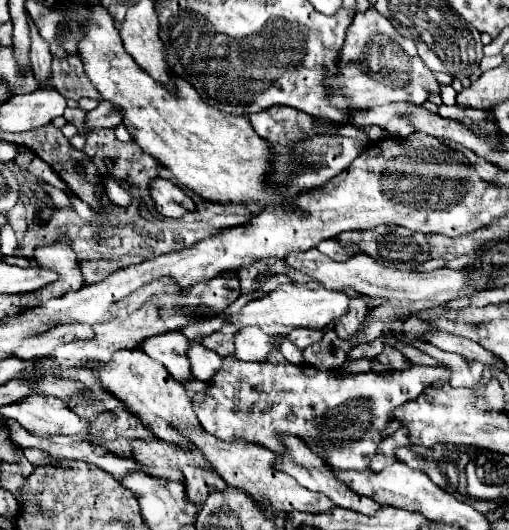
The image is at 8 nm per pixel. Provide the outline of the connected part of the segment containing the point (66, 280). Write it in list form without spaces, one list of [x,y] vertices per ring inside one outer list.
[[[57,240],[51,246],[37,246],[33,262],[39,270],[49,270],[59,276],[53,284],[37,290],[37,296],[43,300],[65,296],[69,290],[79,290],[83,286],[75,252],[65,240]]]

